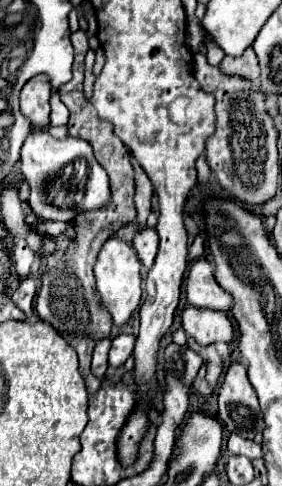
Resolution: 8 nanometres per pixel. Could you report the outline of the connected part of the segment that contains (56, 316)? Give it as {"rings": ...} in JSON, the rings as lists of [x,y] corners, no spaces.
{"rings":[[[78,29],[72,33],[72,45],[74,45],[74,77],[58,89],[62,103],[70,109],[70,121],[68,121],[68,133],[70,137],[80,137],[88,141],[96,153],[96,159],[104,169],[108,171],[110,185],[112,185],[112,201],[108,207],[102,211],[92,211],[92,213],[78,213],[74,219],[74,229],[76,229],[76,241],[74,245],[66,251],[64,257],[64,271],[58,273],[46,273],[42,277],[42,287],[36,297],[36,311],[40,319],[48,321],[66,341],[72,345],[80,357],[80,373],[86,379],[86,389],[88,395],[94,397],[96,391],[100,389],[100,381],[92,377],[90,373],[90,361],[92,361],[92,351],[96,343],[104,337],[110,337],[112,331],[112,319],[100,309],[100,297],[96,293],[96,281],[94,281],[94,265],[96,257],[100,251],[100,245],[114,235],[120,227],[132,223],[136,219],[136,205],[134,205],[134,167],[130,159],[128,147],[112,133],[112,127],[106,121],[100,121],[94,105],[84,97],[84,55],[88,51],[88,37],[86,31]]]}

